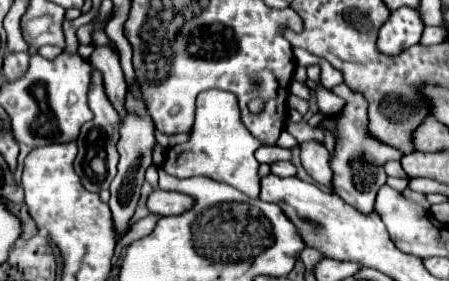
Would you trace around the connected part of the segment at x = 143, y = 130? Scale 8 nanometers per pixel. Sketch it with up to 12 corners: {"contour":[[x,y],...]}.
{"contour":[[151,118],[121,120],[119,174],[109,208],[117,238],[129,230],[155,136]]}

